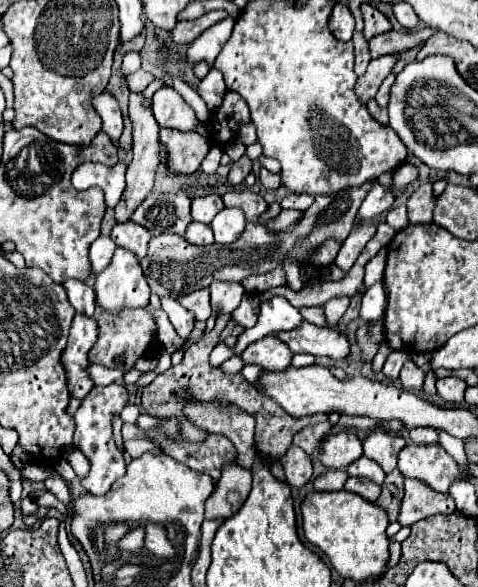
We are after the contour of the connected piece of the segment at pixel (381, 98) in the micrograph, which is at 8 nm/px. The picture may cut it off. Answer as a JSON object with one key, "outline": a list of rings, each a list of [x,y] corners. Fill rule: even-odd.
{"outline":[[[389,74],[389,76],[383,80],[383,84],[381,84],[381,88],[377,90],[377,94],[375,94],[377,104],[383,106],[383,108],[387,108],[387,104],[389,104],[389,90],[391,90],[393,82],[395,82],[395,74]]]}

